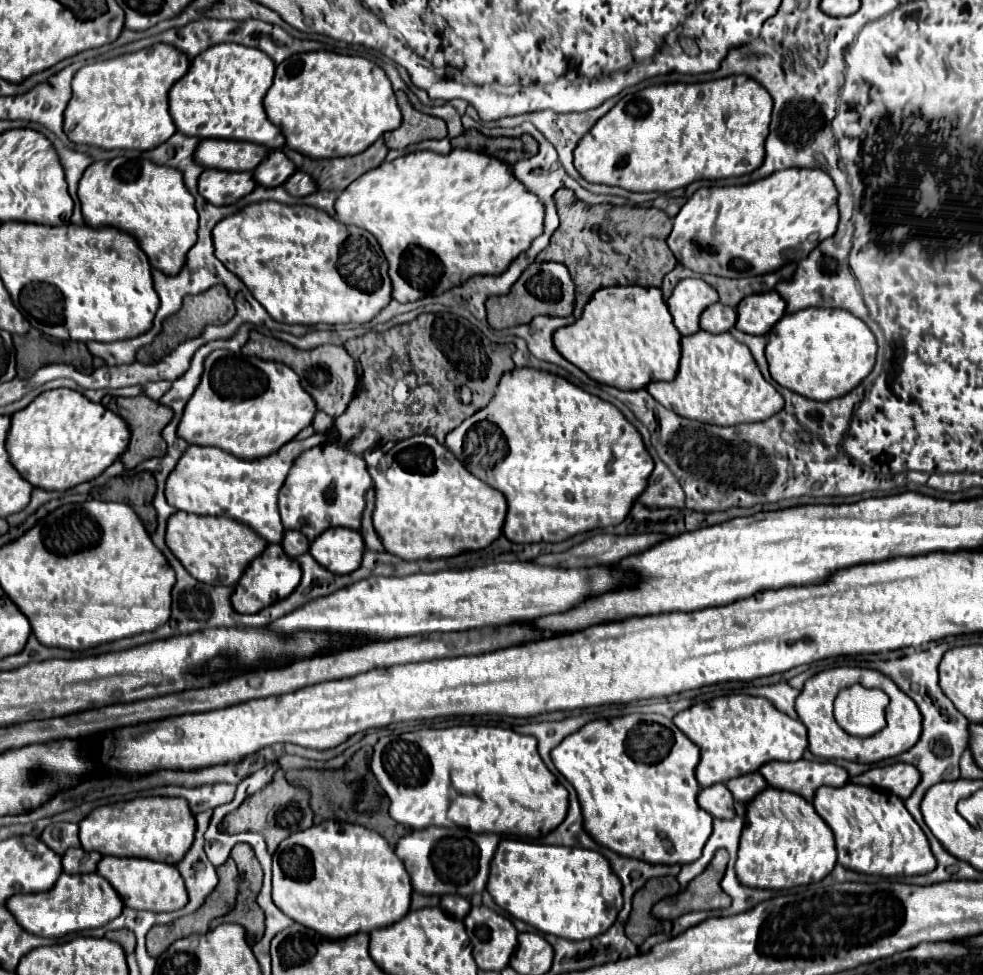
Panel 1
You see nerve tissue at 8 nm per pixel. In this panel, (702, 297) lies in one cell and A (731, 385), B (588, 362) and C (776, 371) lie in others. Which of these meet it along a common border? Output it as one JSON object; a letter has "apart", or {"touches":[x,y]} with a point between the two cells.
{"A":{"touches":[692,334]},"B":{"touches":[672,319]},"C":"apart"}

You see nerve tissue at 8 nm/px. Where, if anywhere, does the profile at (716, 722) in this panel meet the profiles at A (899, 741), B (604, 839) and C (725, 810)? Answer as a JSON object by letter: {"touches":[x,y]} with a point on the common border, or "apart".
{"A":{"touches":[806,731]},"B":{"touches":[695,744]},"C":{"touches":[712,784]}}

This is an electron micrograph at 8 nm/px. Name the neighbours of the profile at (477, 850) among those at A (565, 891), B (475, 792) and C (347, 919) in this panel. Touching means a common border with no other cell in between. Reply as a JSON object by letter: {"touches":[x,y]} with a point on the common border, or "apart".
{"A":{"touches":[490,863]},"B":{"touches":[419,829]},"C":{"touches":[404,867]}}

